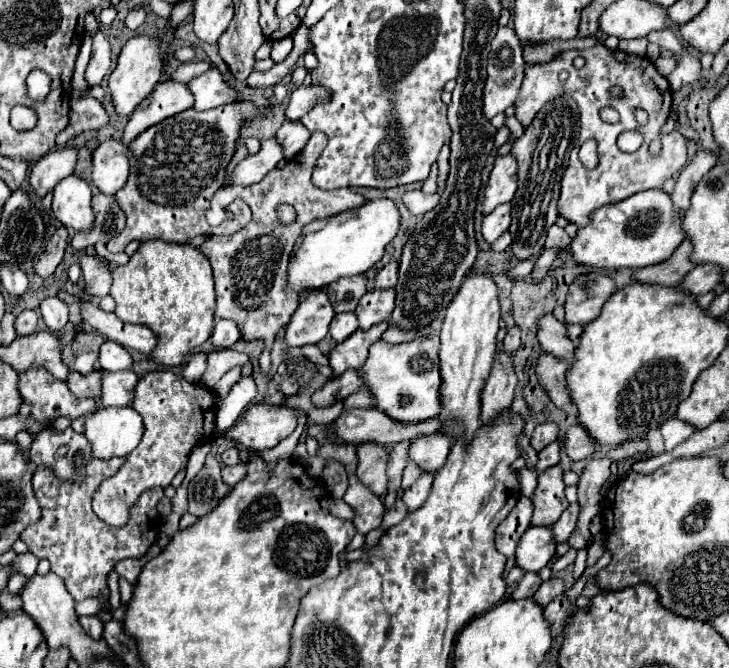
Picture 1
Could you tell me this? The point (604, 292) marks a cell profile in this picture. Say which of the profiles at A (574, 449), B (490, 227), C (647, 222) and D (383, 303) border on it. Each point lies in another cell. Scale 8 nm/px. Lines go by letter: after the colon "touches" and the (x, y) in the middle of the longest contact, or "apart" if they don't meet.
A: apart
B: apart
C: touches (598, 267)
D: apart

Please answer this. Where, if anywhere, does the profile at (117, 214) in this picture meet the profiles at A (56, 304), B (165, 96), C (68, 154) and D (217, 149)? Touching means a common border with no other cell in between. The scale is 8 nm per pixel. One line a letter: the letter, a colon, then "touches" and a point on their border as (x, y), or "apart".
A: apart
B: apart
C: apart
D: touches (125, 219)

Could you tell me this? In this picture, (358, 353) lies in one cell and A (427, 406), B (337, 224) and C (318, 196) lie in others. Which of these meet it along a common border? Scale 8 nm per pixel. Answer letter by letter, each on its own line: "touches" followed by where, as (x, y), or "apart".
A: touches (368, 353)
B: apart
C: apart

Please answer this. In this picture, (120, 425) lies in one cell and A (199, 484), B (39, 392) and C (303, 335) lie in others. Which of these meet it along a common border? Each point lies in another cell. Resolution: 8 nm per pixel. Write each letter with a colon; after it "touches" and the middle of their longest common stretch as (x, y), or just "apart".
A: apart
B: touches (91, 413)
C: apart

